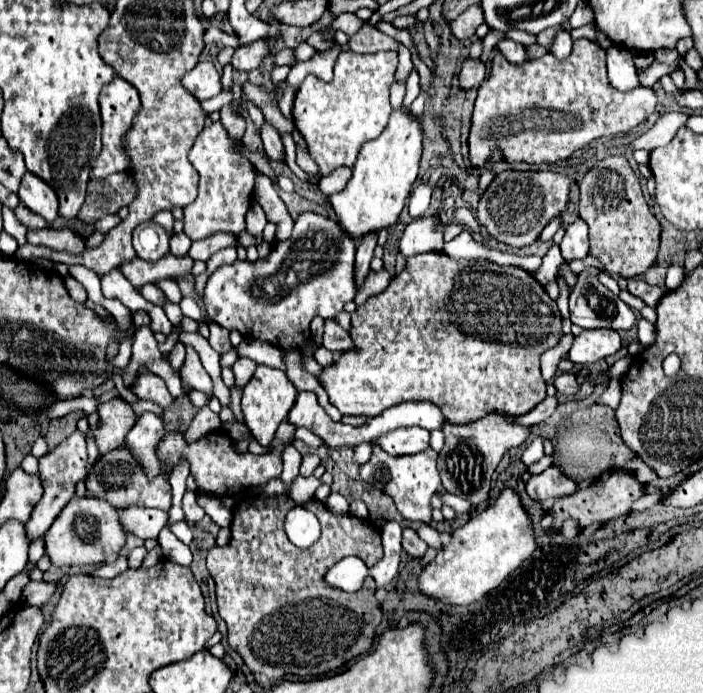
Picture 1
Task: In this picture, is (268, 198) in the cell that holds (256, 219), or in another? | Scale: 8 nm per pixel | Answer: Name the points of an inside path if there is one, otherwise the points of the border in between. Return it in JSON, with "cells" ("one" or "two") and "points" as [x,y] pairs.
{"cells":"two","points":[[254,201],[256,203],[259,203],[261,205],[261,208],[265,211],[265,216],[267,217],[268,223]]}

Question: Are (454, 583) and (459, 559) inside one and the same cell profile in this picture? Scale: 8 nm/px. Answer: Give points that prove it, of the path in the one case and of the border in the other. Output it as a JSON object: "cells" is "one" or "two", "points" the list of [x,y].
{"cells":"one","points":[[464,572]]}

